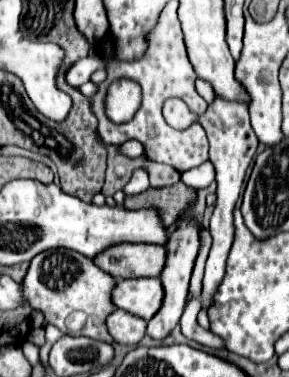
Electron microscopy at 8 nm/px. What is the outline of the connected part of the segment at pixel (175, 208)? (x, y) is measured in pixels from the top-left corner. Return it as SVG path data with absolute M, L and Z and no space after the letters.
M182 182L168 186L168 188L150 188L144 194L138 196L126 196L124 208L128 210L140 210L140 208L156 208L162 224L166 228L172 228L172 224L176 224L176 220L180 218L180 214L184 210L188 210L196 200L196 192L188 186L184 186Z

